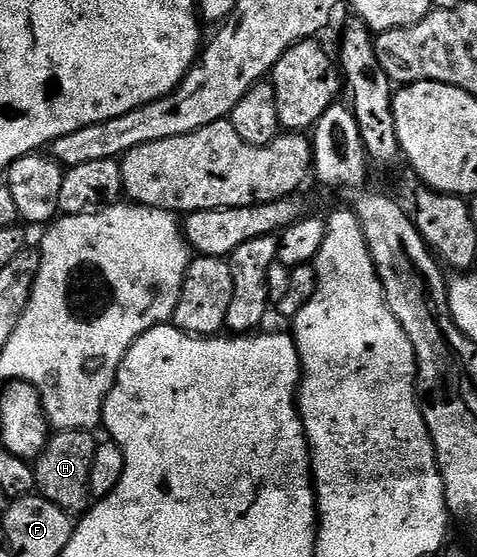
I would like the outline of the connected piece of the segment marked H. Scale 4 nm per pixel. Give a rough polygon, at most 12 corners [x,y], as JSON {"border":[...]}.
{"border":[[89,430],[51,433],[32,462],[37,493],[71,516],[92,505]]}

